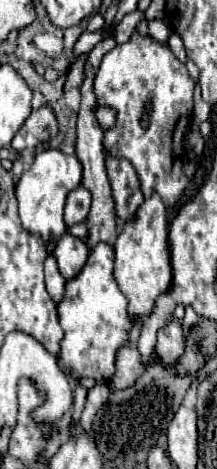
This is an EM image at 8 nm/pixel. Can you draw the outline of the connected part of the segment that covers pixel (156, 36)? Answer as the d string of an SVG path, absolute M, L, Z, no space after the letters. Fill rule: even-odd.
M149 20L149 36L157 42L161 42L163 46L167 46L167 40L171 36L171 26L165 20Z

